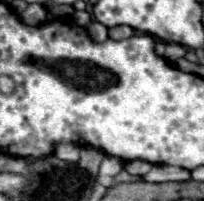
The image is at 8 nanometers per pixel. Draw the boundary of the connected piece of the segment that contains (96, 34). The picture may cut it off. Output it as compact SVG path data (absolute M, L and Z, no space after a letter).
M96 20L88 26L88 32L90 32L90 36L92 36L96 42L104 42L104 40L108 38L108 28L106 28L104 24L96 22Z

